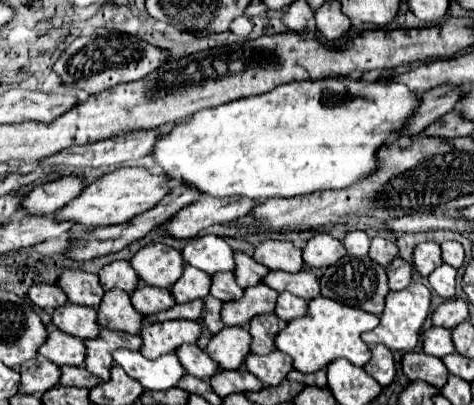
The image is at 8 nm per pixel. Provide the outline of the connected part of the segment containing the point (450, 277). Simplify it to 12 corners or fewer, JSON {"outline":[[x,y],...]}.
{"outline":[[441,264],[429,274],[429,284],[441,298],[455,296],[453,266]]}

